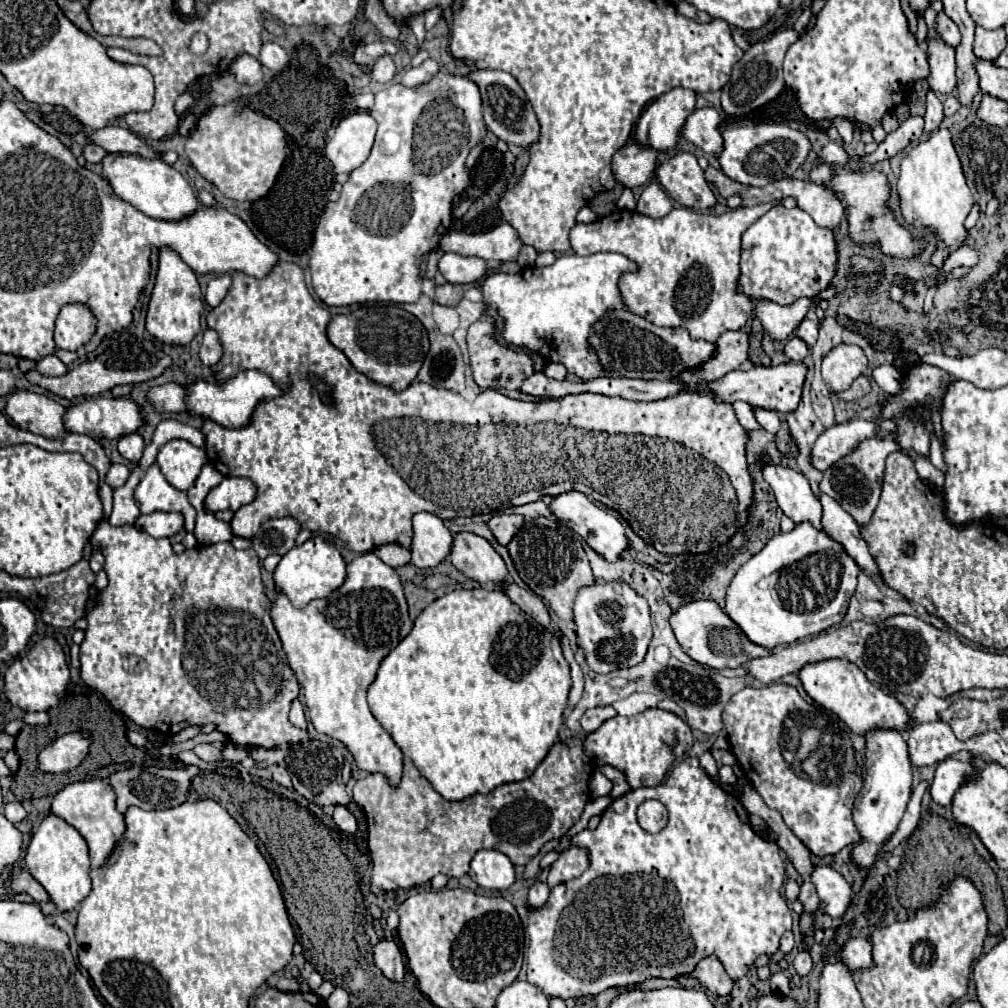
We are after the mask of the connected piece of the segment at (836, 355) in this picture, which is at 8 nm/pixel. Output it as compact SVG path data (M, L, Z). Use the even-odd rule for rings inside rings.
M837 344L831 352L825 354L821 364L821 376L829 388L829 392L847 390L853 380L865 372L867 358L857 344Z

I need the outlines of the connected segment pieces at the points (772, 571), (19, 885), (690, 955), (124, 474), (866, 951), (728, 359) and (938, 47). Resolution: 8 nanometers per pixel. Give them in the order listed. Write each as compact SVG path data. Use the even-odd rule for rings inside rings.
M803 522L787 534L773 536L759 554L743 564L727 588L725 612L751 642L771 650L839 624L855 592L857 574L855 560L839 542Z
M21 870L13 876L11 888L13 892L27 892L35 902L49 902L49 894L45 892L45 888L27 870Z
M686 758L677 763L671 776L667 778L667 782L655 786L655 788L637 788L637 790L629 790L625 796L613 800L609 804L609 808L603 812L601 816L601 824L595 830L581 830L579 834L575 834L569 842L571 846L577 848L585 848L589 854L589 868L575 880L559 884L551 890L551 896L547 900L547 904L541 910L533 910L529 908L528 923L526 932L529 938L529 946L526 950L527 962L527 980L539 988L545 990L547 996L559 996L563 1000L567 998L585 998L585 996L597 996L599 992L613 988L613 986L627 986L627 984L635 984L635 982L645 982L649 978L661 976L661 978L679 978L685 974L693 972L693 966L705 958L715 954L727 974L733 980L739 980L741 976L747 974L747 970L751 968L753 960L761 954L767 952L777 952L779 950L779 938L785 930L791 930L791 912L785 904L785 898L781 898L779 892L784 884L785 870L784 860L779 854L779 846L775 842L767 842L765 838L761 838L759 834L753 832L751 824L749 824L749 812L743 808L743 804L733 796L727 794L719 784L715 784L707 772L699 766L697 758ZM655 798L659 802L663 802L667 806L669 812L669 820L667 826L657 832L657 834L649 834L645 832L639 822L637 822L637 806L643 800Z
M113 464L113 466L109 468L105 480L107 480L107 484L109 484L111 488L117 488L117 486L123 486L123 484L127 482L129 474L131 474L131 470L129 470L125 464Z
M851 936L845 942L845 946L841 948L839 956L851 970L865 970L865 968L871 968L871 964L873 964L871 952L873 952L873 948L867 938Z
M729 330L719 336L715 342L715 356L699 368L699 372L683 372L683 376L677 376L675 382L715 382L721 380L725 374L737 370L747 360L749 350L749 336L739 330Z
M929 4L925 10L925 18L929 24L929 64L931 64L931 74L929 74L927 82L929 82L931 90L947 96L947 94L953 94L953 90L957 86L955 50L937 38L937 32L933 26L935 14L937 12Z

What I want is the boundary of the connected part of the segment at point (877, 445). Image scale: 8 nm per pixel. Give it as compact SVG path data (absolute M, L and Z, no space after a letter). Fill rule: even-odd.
M891 438L885 440L865 440L859 444L857 450L847 454L845 458L837 460L829 470L825 470L825 476L821 480L821 492L835 498L845 512L853 516L853 520L859 526L867 526L881 496L881 484L883 484L883 470L885 470L885 458L891 452L901 450L899 444Z

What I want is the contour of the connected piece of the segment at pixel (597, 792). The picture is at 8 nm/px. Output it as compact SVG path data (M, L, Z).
M595 770L595 774L591 776L591 796L597 798L597 796L607 796L611 792L611 782L599 772Z

